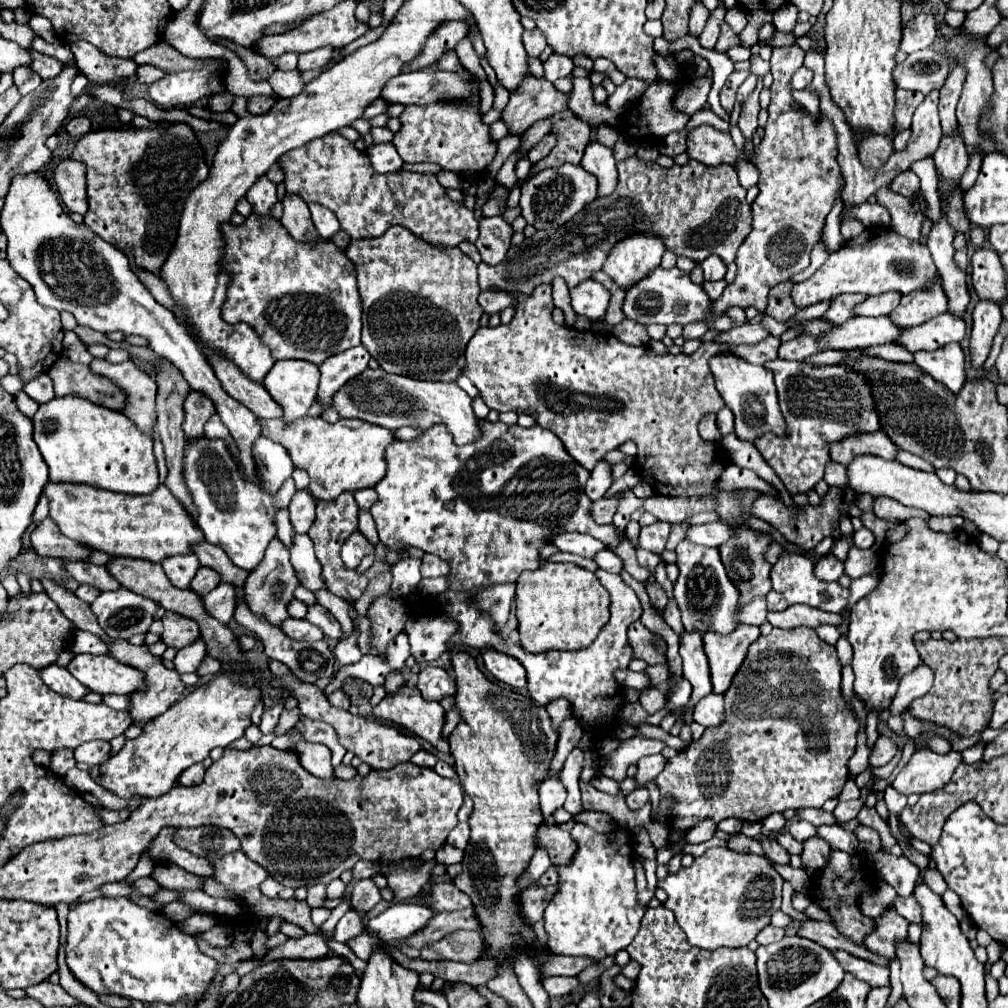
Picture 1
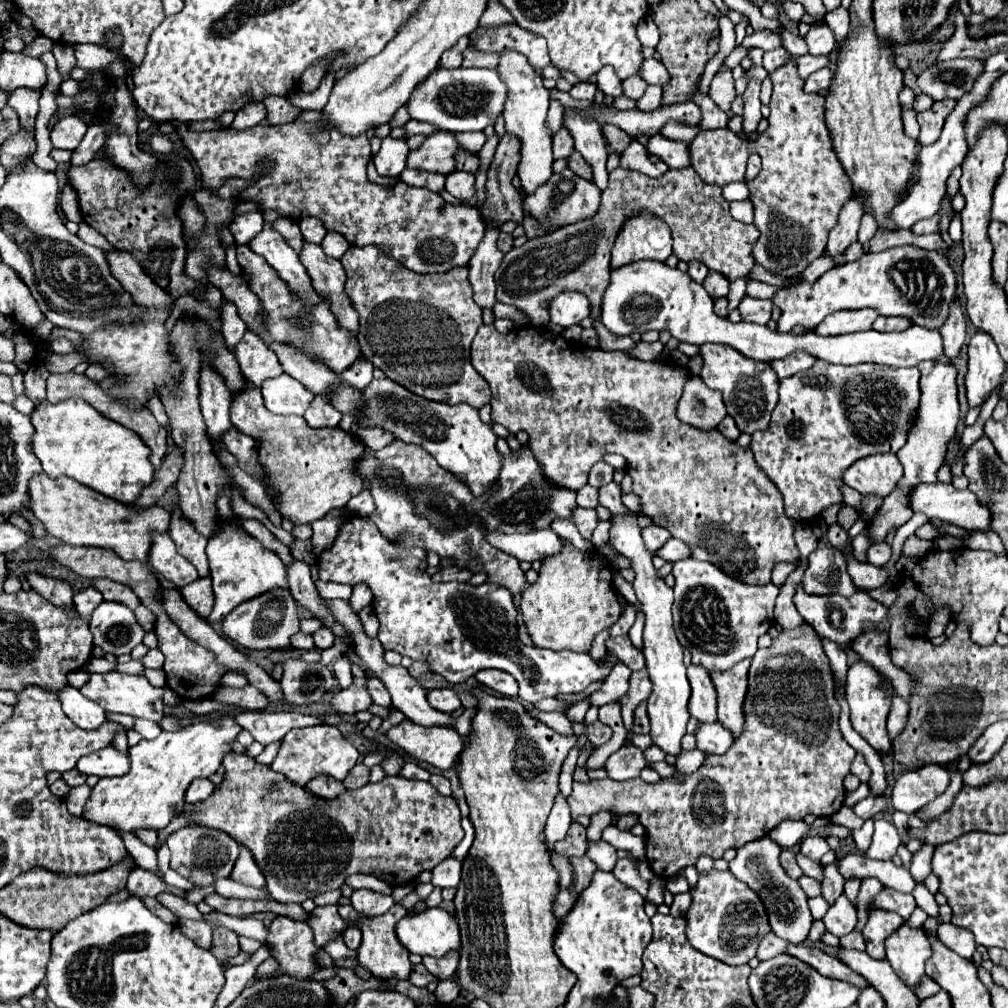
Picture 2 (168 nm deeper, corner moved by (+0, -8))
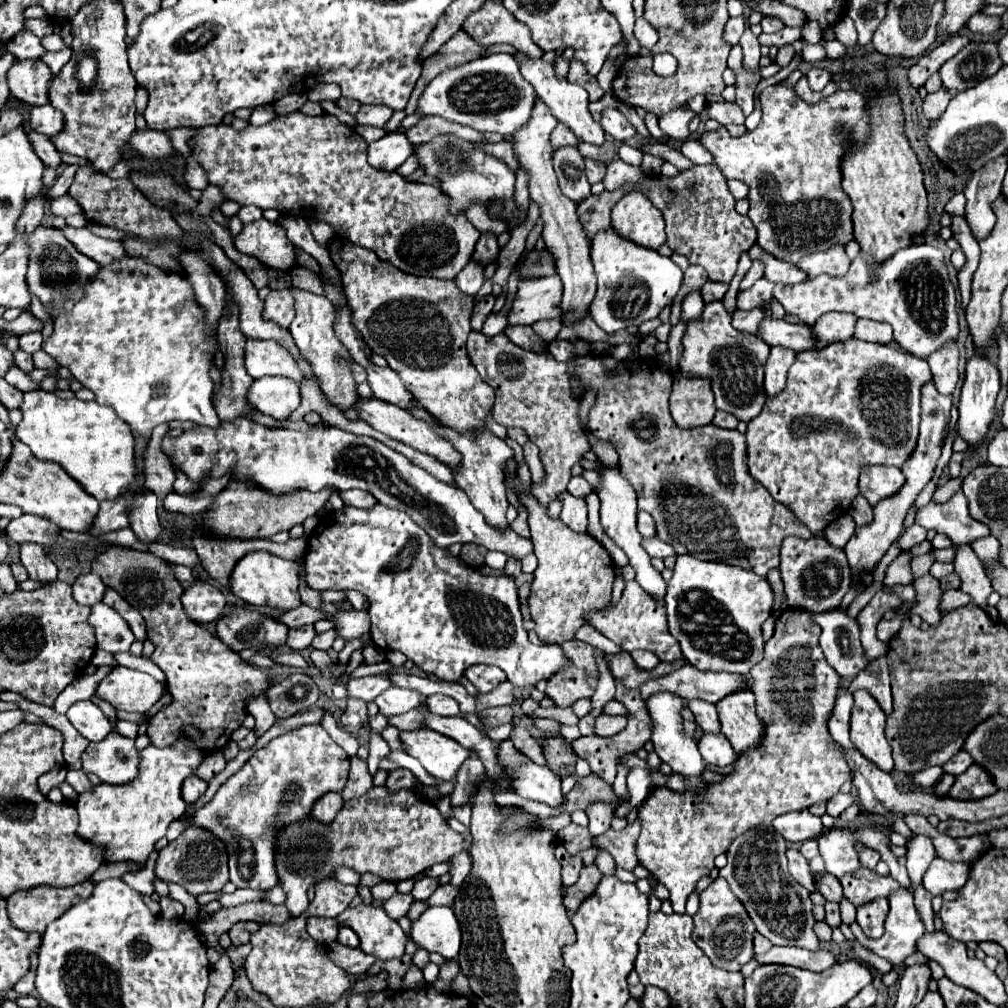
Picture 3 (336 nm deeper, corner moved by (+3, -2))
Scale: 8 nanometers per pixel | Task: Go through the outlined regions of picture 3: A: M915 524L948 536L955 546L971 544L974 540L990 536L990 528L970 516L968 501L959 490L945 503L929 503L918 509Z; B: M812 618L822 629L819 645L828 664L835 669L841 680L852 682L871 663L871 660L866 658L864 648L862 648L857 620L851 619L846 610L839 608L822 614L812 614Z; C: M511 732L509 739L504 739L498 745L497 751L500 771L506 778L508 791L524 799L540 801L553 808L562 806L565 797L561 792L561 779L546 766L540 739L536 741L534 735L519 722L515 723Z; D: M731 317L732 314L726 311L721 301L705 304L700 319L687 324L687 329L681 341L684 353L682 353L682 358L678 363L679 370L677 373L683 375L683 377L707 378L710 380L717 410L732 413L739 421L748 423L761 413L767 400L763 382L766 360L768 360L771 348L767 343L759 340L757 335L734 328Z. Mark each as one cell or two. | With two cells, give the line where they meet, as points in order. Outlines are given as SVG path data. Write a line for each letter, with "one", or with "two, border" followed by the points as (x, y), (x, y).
A: one
B: one
C: two, border (509, 737), (511, 743), (519, 751), (533, 762), (545, 766)
D: one

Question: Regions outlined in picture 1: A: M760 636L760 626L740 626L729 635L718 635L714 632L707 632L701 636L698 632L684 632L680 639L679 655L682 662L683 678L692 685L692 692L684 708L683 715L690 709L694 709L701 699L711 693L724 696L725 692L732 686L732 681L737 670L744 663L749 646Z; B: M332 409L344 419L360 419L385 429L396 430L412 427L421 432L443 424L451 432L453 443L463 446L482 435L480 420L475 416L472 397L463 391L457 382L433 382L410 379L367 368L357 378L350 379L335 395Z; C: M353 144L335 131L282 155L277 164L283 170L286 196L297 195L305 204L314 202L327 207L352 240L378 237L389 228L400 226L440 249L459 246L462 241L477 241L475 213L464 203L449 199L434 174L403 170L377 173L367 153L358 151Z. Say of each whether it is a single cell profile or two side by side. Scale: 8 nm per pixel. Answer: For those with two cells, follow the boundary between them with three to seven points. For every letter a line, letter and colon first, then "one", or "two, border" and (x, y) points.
A: two, border (702, 636), (701, 640), (707, 657), (712, 692)
B: one
C: one

